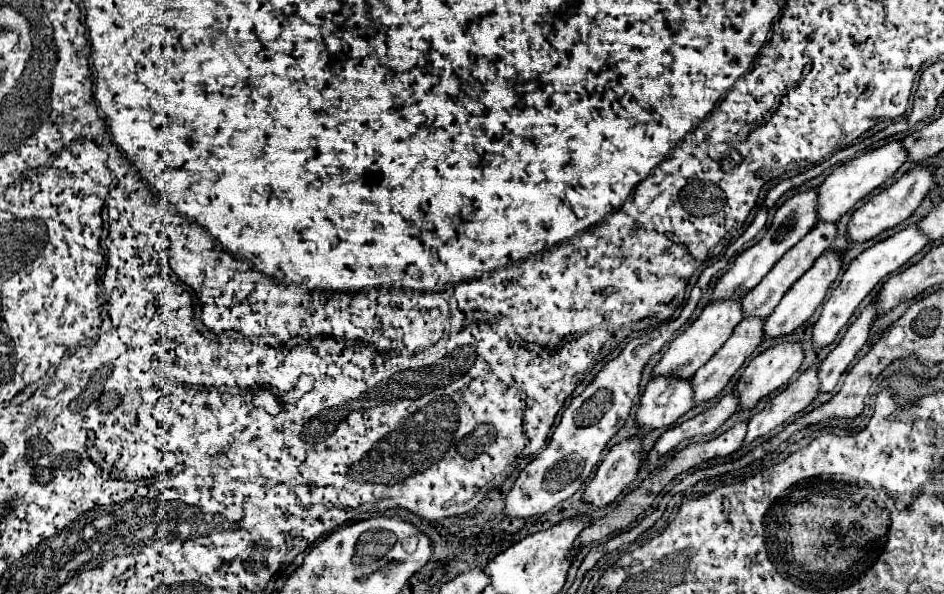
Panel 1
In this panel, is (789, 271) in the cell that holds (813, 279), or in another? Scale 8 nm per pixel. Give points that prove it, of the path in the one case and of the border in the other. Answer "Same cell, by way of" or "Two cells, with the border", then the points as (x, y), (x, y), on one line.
Two cells, with the border (764, 321), (774, 312), (774, 308), (778, 306), (784, 294), (794, 285), (794, 282), (808, 272), (814, 265), (814, 262), (825, 252)

